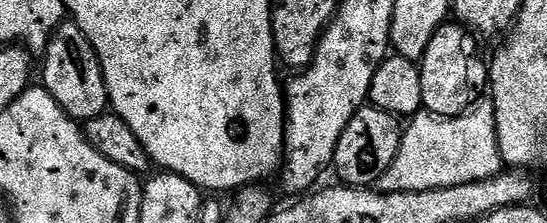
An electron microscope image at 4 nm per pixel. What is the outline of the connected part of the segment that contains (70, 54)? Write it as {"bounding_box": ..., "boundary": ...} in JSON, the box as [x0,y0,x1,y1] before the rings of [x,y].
{"bounding_box":[42,23,108,123],"boundary":[[[64,23],[55,30],[51,42],[42,54],[43,81],[42,88],[57,99],[57,103],[71,118],[80,123],[92,121],[108,112],[107,84],[101,63],[97,59],[97,51],[93,51],[93,43],[85,39],[85,31],[74,23]]]}

